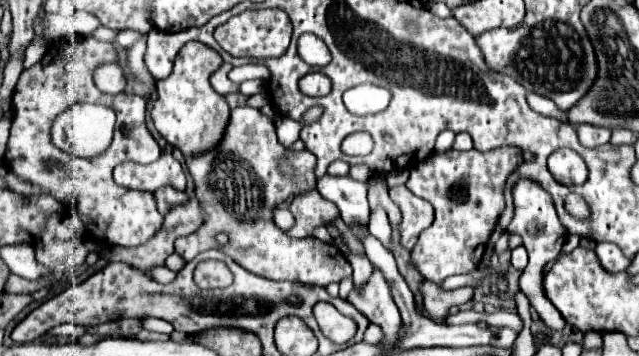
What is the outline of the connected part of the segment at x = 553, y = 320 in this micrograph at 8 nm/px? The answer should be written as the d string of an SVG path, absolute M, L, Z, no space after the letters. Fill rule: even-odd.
M520 178L512 188L512 198L514 198L514 218L512 218L512 222L506 230L510 234L518 234L522 238L522 244L528 250L528 256L530 256L530 262L522 270L522 276L520 276L520 290L528 296L530 306L540 314L542 322L550 330L562 332L566 322L558 314L558 310L554 310L550 300L546 300L544 290L542 290L542 278L544 278L544 266L560 256L562 244L566 242L566 230L556 216L552 196L546 190L542 190L542 186L538 186L538 182L530 182L530 178Z

